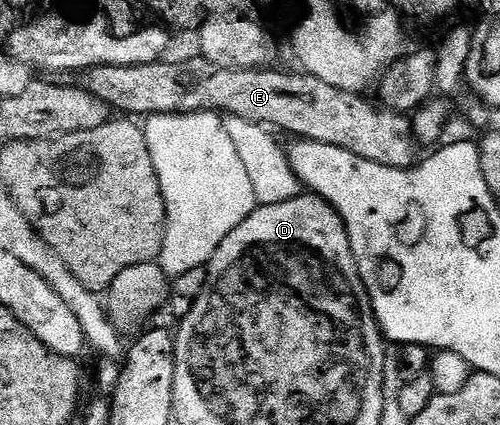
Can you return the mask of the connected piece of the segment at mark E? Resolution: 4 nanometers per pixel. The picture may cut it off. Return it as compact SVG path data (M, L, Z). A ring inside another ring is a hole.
M202 57L184 63L167 62L136 67L93 67L82 76L81 83L89 93L127 117L189 115L193 111L226 113L271 129L280 127L291 137L337 145L377 165L406 169L416 166L420 158L421 144L415 138L412 120L404 112L371 104L362 94L325 85L325 81L312 75L290 75L280 69L225 69Z

